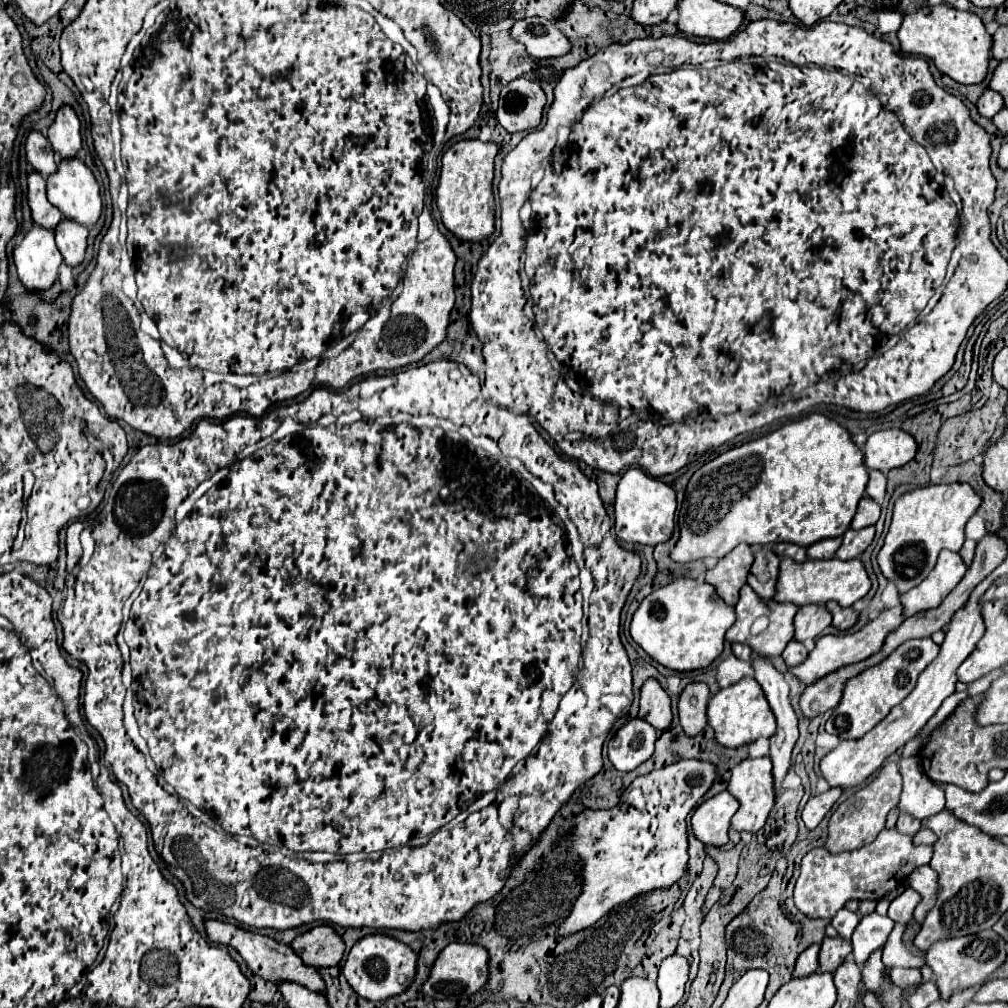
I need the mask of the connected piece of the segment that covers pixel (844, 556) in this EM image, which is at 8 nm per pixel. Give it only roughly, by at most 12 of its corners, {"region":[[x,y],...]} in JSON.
{"region":[[874,527],[844,533],[836,557],[856,559],[874,539]]}

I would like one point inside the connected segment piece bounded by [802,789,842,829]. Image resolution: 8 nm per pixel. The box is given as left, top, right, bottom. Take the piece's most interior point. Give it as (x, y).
(817, 807)

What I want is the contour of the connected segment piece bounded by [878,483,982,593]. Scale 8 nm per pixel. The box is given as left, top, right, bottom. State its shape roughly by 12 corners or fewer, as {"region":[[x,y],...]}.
{"region":[[966,483],[900,495],[878,553],[900,593],[960,551],[982,497]]}

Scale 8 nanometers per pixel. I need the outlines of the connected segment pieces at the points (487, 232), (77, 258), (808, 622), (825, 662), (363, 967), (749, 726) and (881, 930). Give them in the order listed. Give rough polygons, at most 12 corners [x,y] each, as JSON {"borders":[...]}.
{"borders":[[[496,143],[442,157],[436,205],[458,239],[494,233]],[[62,221],[56,245],[68,267],[86,255],[88,229]],[[824,605],[794,617],[796,641],[816,639],[832,623]],[[900,605],[856,633],[822,635],[788,669],[802,685],[868,659],[904,621]],[[386,935],[358,941],[344,965],[368,1001],[402,995],[418,955]],[[752,677],[708,701],[724,747],[772,737],[776,719]],[[870,913],[860,919],[852,935],[858,965],[872,951],[884,947],[894,921]]]}

